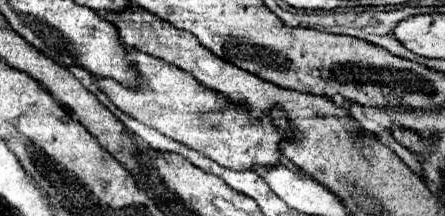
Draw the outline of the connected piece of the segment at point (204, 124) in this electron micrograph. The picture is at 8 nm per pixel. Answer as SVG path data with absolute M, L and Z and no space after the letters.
M130 50L126 54L126 60L138 72L138 84L134 88L124 86L112 78L94 76L98 88L124 114L156 128L164 136L174 138L218 162L220 166L232 170L252 170L256 166L266 168L280 164L282 154L278 152L278 144L282 134L290 130L290 124L286 122L282 112L278 112L278 108L274 108L276 120L252 120L244 106L228 102L210 88L202 88L202 84L198 84L194 76L186 76L186 72L182 72L180 68L168 66L162 60L138 50Z

